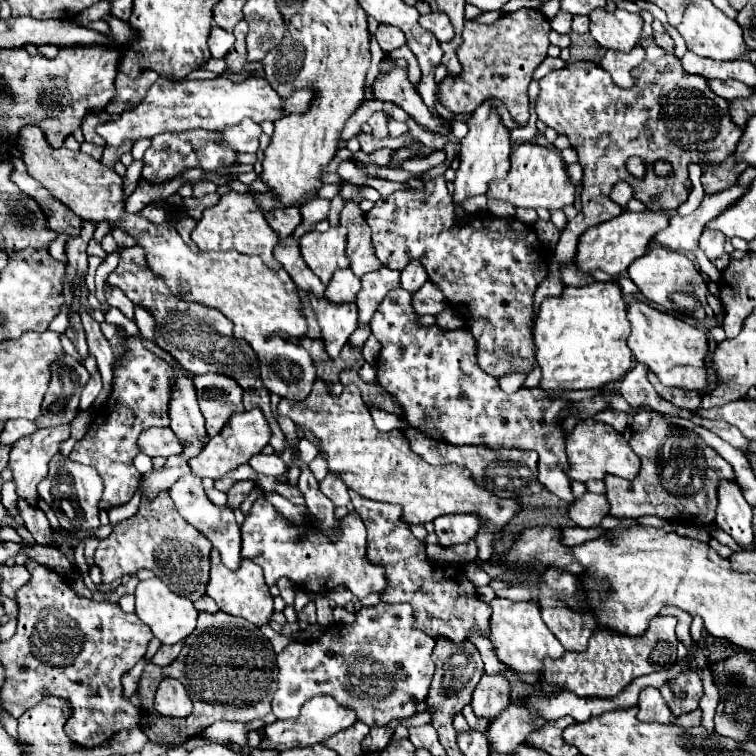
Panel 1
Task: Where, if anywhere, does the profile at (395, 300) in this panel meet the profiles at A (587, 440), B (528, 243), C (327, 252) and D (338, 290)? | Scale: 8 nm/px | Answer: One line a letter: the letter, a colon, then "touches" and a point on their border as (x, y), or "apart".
A: touches (565, 450)
B: touches (475, 354)
C: apart
D: apart

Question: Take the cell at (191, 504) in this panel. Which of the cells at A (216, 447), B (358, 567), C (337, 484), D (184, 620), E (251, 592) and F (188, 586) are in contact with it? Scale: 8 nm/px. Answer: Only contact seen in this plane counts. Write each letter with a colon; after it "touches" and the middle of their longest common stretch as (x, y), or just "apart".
A: touches (195, 474)
B: touches (241, 543)
C: apart
D: apart
E: touches (223, 563)
F: touches (188, 521)

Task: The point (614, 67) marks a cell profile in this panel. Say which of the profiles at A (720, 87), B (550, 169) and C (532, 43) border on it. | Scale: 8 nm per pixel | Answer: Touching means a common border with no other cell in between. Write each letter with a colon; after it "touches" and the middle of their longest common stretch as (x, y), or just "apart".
A: apart
B: apart
C: apart

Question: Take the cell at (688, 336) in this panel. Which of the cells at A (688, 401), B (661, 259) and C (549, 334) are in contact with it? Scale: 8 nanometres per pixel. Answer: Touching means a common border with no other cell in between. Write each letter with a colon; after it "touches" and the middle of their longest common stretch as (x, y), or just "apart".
A: touches (672, 386)
B: touches (661, 309)
C: touches (629, 333)

